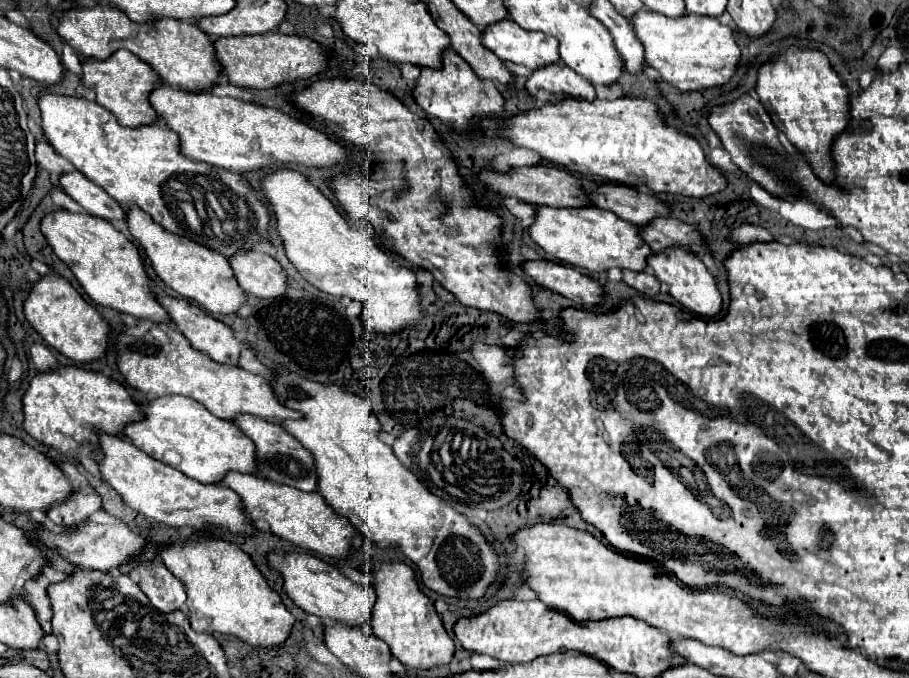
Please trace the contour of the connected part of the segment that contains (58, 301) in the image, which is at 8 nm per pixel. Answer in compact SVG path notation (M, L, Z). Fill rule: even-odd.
M56 272L42 276L34 284L28 300L24 302L24 312L28 322L44 338L44 342L70 358L74 364L94 362L106 356L106 352L110 350L110 324L70 286L68 280L64 280Z

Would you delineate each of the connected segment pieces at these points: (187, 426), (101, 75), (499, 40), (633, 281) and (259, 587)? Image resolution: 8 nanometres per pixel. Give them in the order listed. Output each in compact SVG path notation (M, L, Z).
M164 396L164 398L156 398L152 402L144 402L140 408L144 410L146 418L136 424L130 424L124 432L126 432L126 438L134 446L144 450L148 456L180 470L184 476L188 476L200 484L220 484L224 480L224 476L232 470L242 472L242 474L244 472L258 474L254 442L240 428L236 428L236 424L228 424L228 422L212 416L212 412L208 412L200 402L194 402L184 396Z
M120 50L116 52L116 56L112 56L112 60L102 62L88 58L88 62L82 62L82 84L96 92L96 102L108 108L122 126L140 128L158 122L158 116L148 102L148 96L160 86L160 76L156 74L156 70L150 68L150 64L140 60L136 54Z
M504 20L504 24L484 30L482 36L484 46L488 46L504 62L522 64L530 70L560 62L556 38L524 30L512 20Z
M622 270L622 274L624 274L624 282L628 286L632 286L634 290L638 290L640 294L644 294L648 298L652 298L652 296L656 296L660 292L660 282L658 282L658 278L654 278L652 272L646 272L646 270L644 272Z
M200 536L186 544L162 546L160 550L166 568L184 584L190 624L196 632L234 636L252 648L276 648L288 640L296 618L268 586L250 556L238 546L212 536Z

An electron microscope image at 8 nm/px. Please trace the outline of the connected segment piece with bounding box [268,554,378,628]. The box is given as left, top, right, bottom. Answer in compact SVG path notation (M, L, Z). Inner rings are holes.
M270 554L268 562L274 570L278 570L284 576L286 594L304 612L312 616L320 616L324 620L342 622L348 626L360 626L360 628L370 626L372 612L378 600L374 588L366 588L348 580L334 566L310 554Z

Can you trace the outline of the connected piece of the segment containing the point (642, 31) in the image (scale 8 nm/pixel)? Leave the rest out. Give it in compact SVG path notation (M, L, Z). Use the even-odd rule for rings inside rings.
M642 10L636 14L636 20L630 22L638 40L642 40L646 48L648 66L658 70L666 82L680 90L694 92L724 86L740 66L740 46L736 44L732 28L720 24L716 18L694 14L668 18L664 14Z

